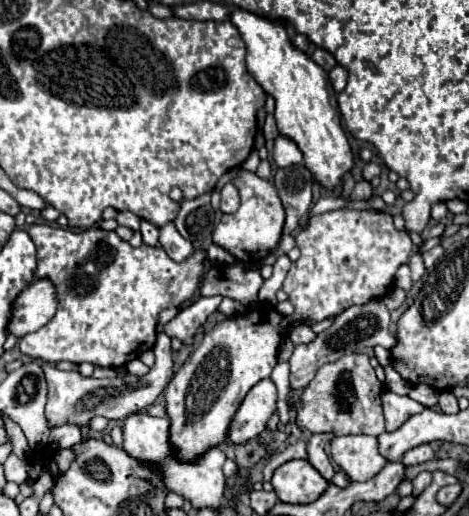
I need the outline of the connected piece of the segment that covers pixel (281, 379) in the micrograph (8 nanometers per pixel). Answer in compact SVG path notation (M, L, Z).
M278 363L270 375L270 379L274 381L276 389L278 389L278 413L280 413L280 421L288 423L288 407L286 407L286 395L290 391L290 383L288 383L288 363Z

